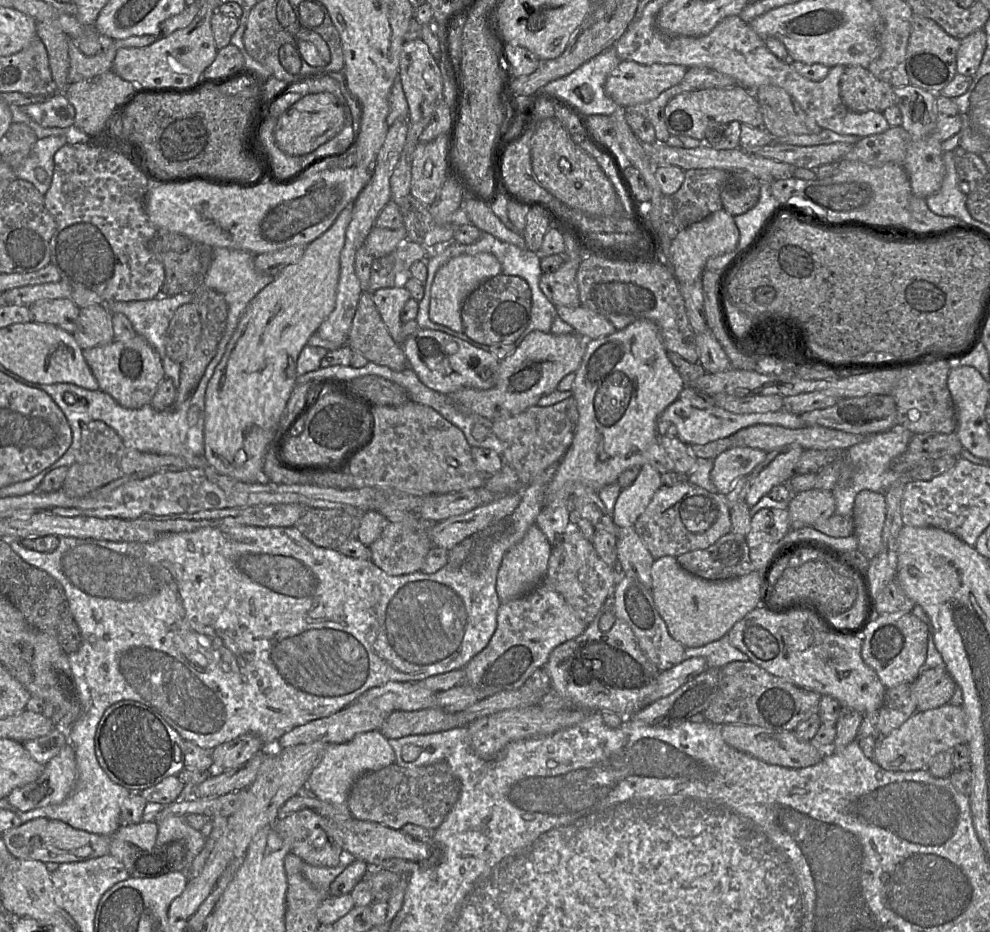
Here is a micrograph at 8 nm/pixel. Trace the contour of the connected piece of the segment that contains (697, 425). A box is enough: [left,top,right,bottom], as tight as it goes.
[660,397,807,445]

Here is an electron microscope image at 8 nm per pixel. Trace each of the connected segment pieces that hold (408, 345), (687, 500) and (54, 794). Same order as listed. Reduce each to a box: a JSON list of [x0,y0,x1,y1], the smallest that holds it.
[[402,329,500,395],[634,481,731,559],[8,743,77,812]]

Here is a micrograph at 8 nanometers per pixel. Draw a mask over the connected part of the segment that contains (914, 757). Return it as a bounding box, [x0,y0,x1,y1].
[873,703,966,771]

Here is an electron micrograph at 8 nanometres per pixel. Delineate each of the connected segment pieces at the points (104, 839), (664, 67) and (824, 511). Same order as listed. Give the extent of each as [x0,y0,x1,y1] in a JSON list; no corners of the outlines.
[[1,818,111,863],[605,61,688,108],[788,488,835,529]]

